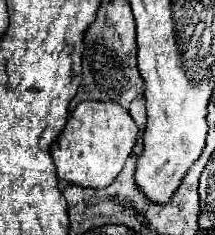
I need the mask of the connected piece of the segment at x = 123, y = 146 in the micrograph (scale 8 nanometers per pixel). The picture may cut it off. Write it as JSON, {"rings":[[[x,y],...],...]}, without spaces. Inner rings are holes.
{"rings":[[[80,102],[70,114],[58,140],[50,146],[58,178],[76,186],[106,188],[124,168],[138,132],[140,128],[134,124],[130,114],[116,102]]]}

